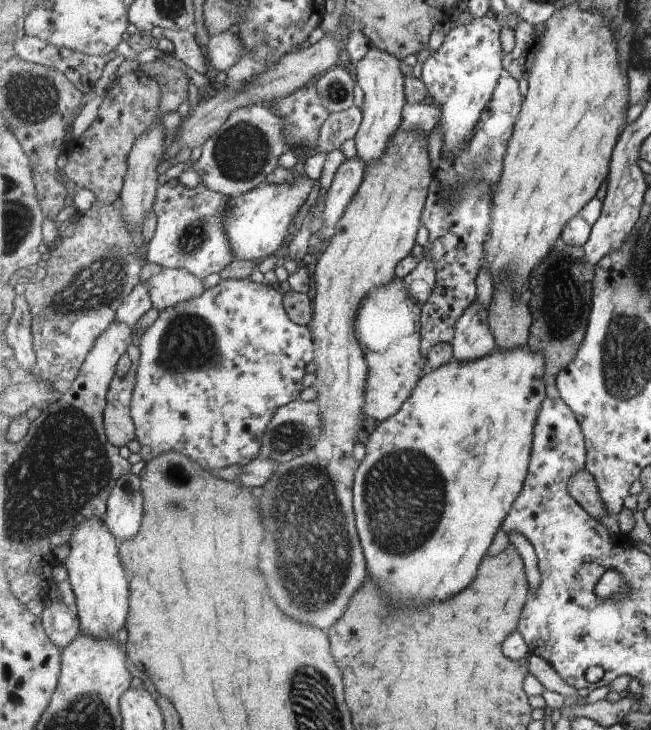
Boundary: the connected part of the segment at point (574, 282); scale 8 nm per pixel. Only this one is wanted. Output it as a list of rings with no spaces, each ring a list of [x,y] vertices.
[[[560,241],[533,272],[527,298],[533,316],[528,347],[545,356],[545,382],[555,386],[557,375],[577,358],[588,331],[596,267],[585,261],[585,248]]]

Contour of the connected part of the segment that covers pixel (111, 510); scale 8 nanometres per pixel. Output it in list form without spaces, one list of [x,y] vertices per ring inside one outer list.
[[[123,475],[108,498],[105,522],[119,543],[135,540],[143,526],[145,506],[140,475]]]

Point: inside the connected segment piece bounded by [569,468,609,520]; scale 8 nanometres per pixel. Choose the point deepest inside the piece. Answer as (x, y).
(583, 486)

